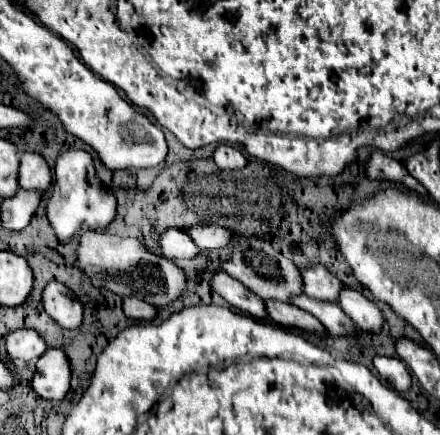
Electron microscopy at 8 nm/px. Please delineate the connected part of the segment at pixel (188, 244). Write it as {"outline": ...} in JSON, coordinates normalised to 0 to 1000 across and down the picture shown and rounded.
{"outline":[[[386,524],[373,547],[364,552],[368,561],[368,579],[382,593],[445,593],[455,570],[445,570],[441,552],[427,543],[427,533],[405,529],[405,524]]]}

